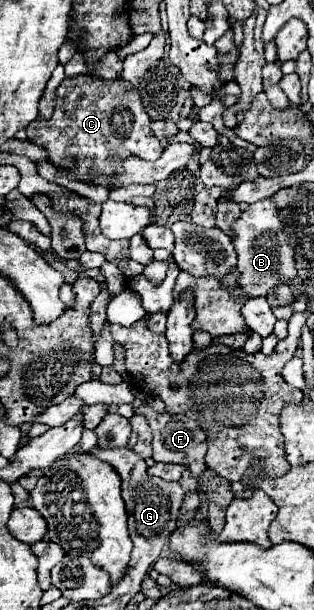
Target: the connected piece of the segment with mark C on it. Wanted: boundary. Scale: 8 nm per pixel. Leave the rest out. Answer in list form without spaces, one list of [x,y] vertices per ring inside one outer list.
[[[75,76],[75,78],[65,78],[59,88],[55,90],[55,108],[53,108],[53,116],[49,120],[43,120],[41,116],[37,116],[25,130],[27,130],[27,138],[37,144],[43,146],[49,154],[49,160],[55,166],[63,166],[63,168],[71,168],[71,172],[75,174],[77,180],[87,180],[87,174],[91,174],[91,170],[97,170],[99,174],[117,174],[121,172],[121,160],[127,156],[139,156],[143,160],[157,160],[163,152],[161,142],[155,138],[155,134],[149,128],[149,116],[145,114],[145,108],[141,106],[141,94],[137,92],[137,88],[127,82],[127,80],[103,80],[99,76]]]

